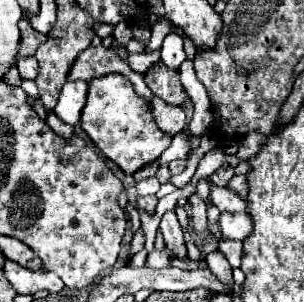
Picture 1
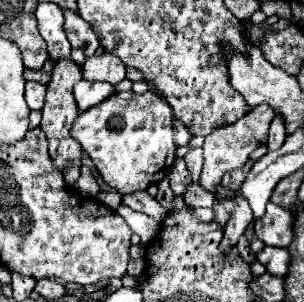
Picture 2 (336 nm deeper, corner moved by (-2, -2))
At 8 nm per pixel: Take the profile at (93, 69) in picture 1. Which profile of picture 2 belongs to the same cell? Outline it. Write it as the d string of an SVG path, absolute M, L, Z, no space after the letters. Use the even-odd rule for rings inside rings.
M104 52L100 56L94 54L92 58L86 58L82 70L84 70L86 80L102 80L102 82L118 84L126 78L124 62L108 52Z

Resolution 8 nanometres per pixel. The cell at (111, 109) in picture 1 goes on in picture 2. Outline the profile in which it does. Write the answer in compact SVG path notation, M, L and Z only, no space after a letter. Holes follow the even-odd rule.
M132 90L116 92L100 102L100 106L82 112L72 126L72 136L88 152L104 182L120 194L130 194L146 190L168 176L176 160L172 118L170 104L156 90L144 94Z

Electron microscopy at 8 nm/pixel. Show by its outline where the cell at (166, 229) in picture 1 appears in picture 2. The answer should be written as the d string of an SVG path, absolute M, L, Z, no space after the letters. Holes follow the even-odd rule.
M178 158L168 174L168 180L170 180L170 188L174 192L174 196L182 196L188 186L190 186L190 172L186 168L186 162L182 158Z

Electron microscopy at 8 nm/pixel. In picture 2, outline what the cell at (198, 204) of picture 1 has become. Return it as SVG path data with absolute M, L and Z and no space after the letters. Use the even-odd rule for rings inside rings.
M260 104L248 114L244 114L244 118L236 120L234 124L230 126L218 126L216 130L212 130L212 134L206 136L204 140L204 166L202 166L202 172L200 172L200 186L212 194L216 194L216 186L220 184L222 180L222 174L226 170L234 170L234 168L240 168L248 156L252 154L252 150L260 144L260 142L266 142L268 138L268 126L272 122L272 118L276 115L268 104Z

